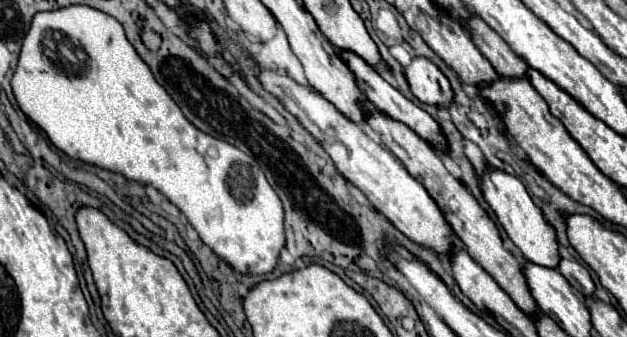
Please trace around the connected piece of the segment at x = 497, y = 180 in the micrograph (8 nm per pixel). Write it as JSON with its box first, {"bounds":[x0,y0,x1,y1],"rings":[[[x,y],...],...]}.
{"bounds":[478,166,560,268],"rings":[[[488,166],[486,172],[478,174],[478,176],[480,176],[482,194],[484,194],[486,202],[492,206],[498,222],[504,226],[510,240],[520,248],[524,258],[528,262],[536,262],[538,266],[556,268],[556,262],[560,262],[560,246],[558,246],[556,230],[552,230],[552,226],[548,226],[542,210],[532,202],[524,184],[516,176],[510,176],[492,166]]]}

